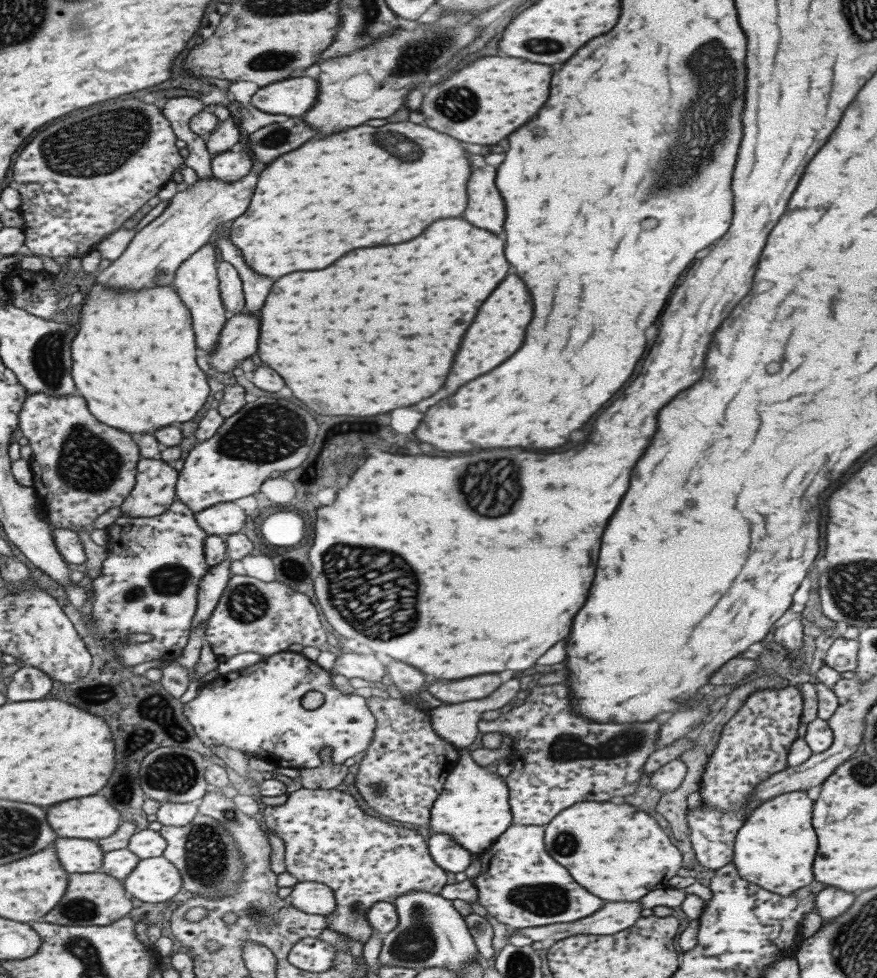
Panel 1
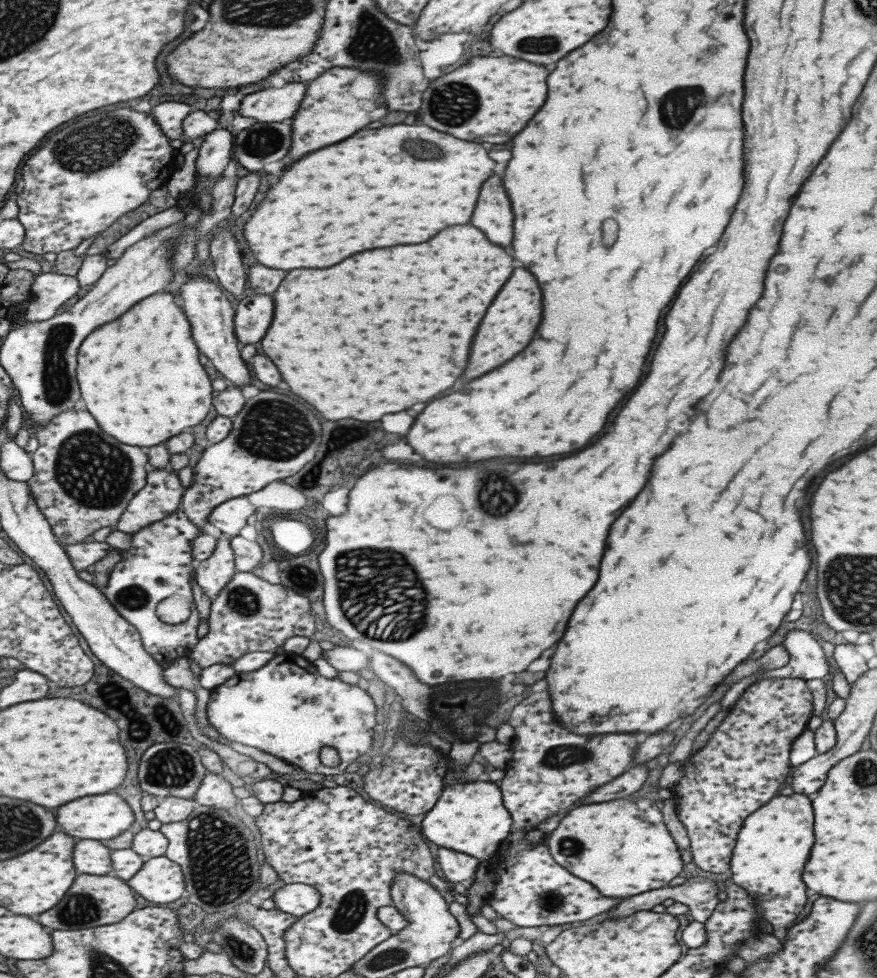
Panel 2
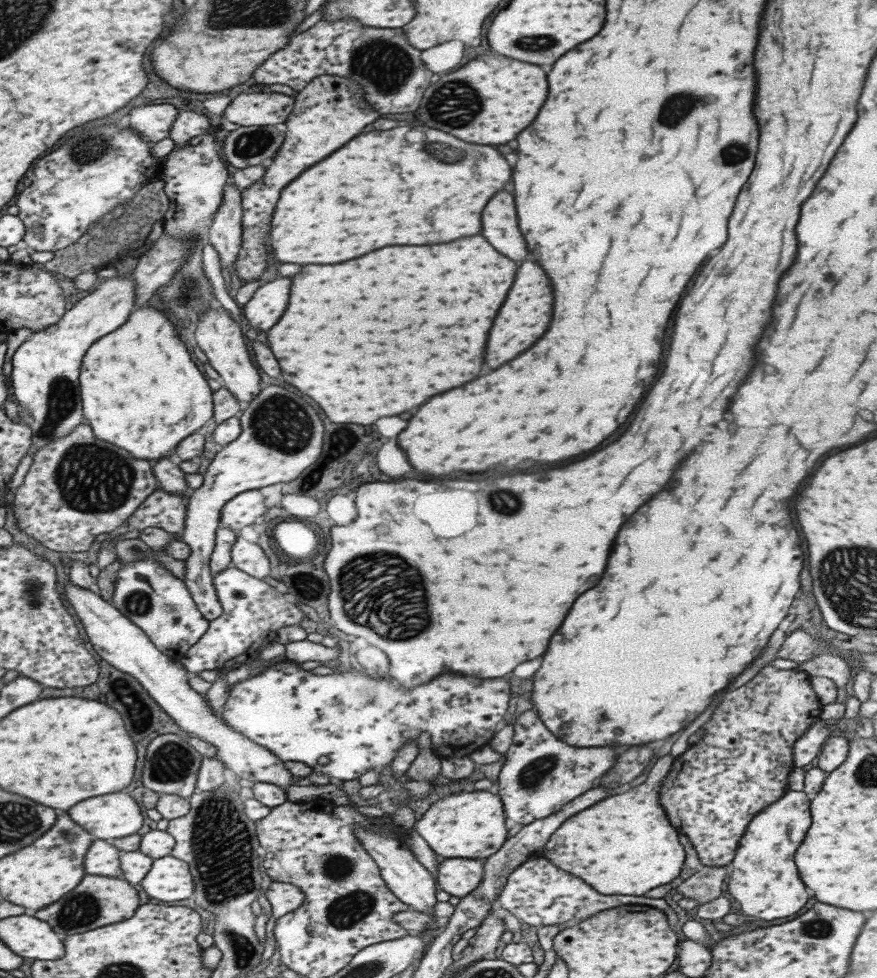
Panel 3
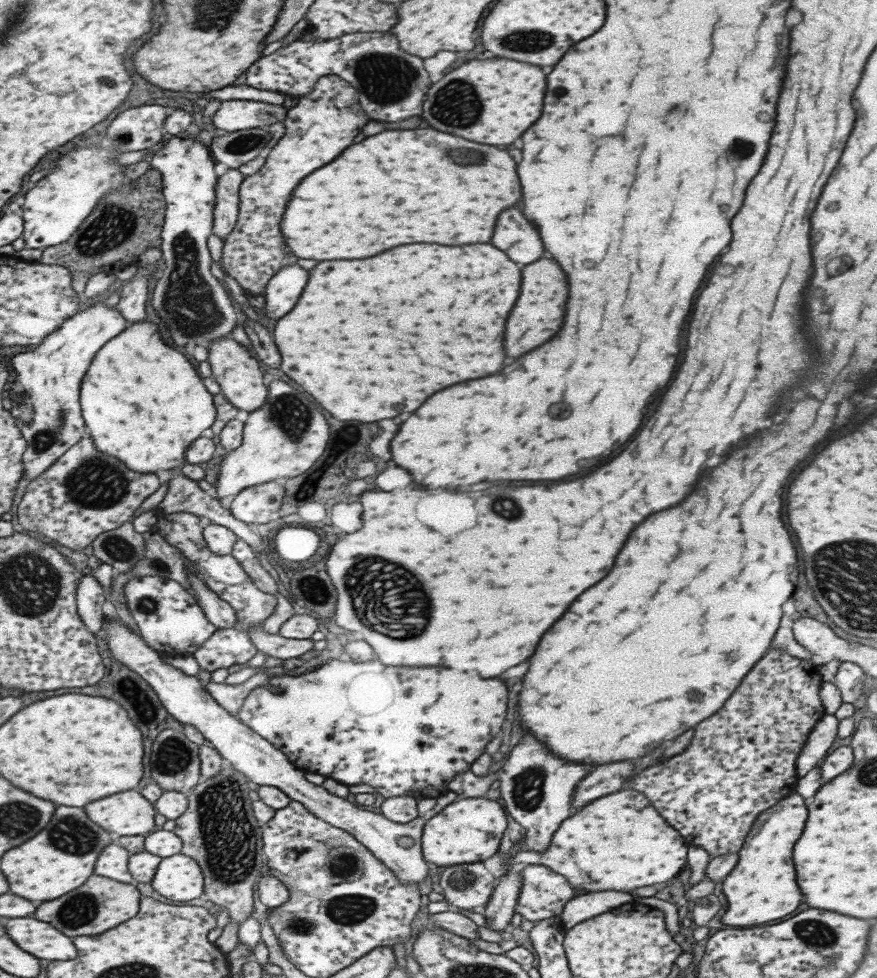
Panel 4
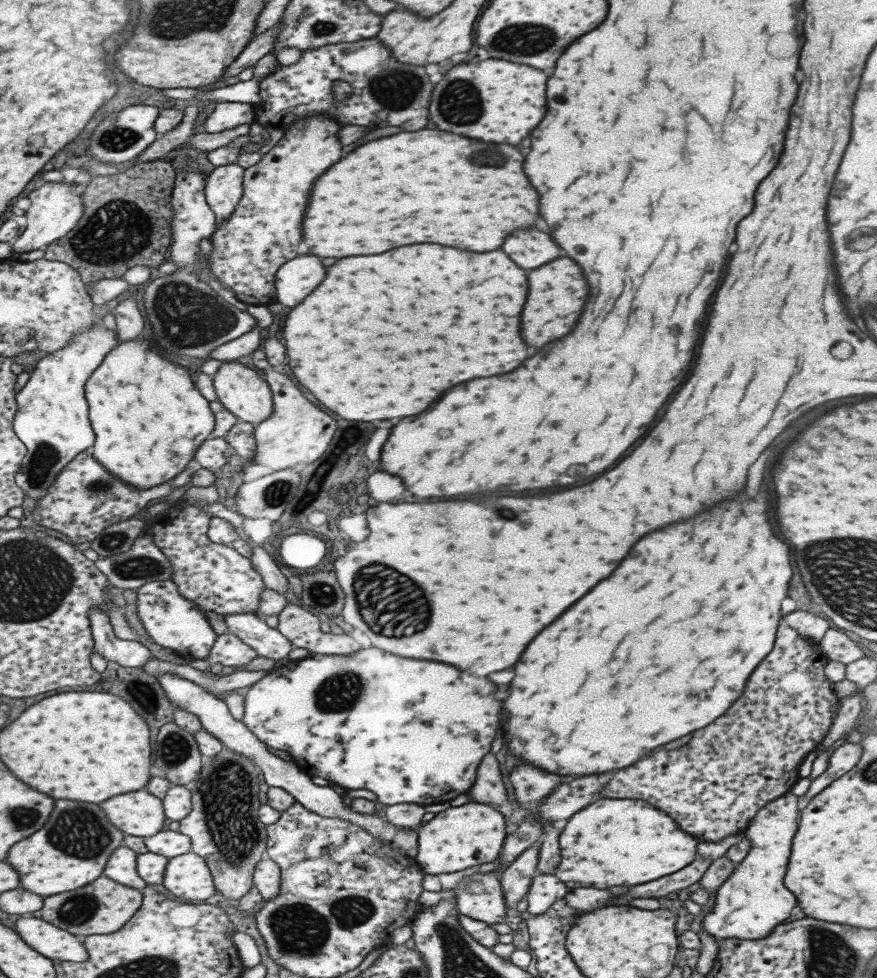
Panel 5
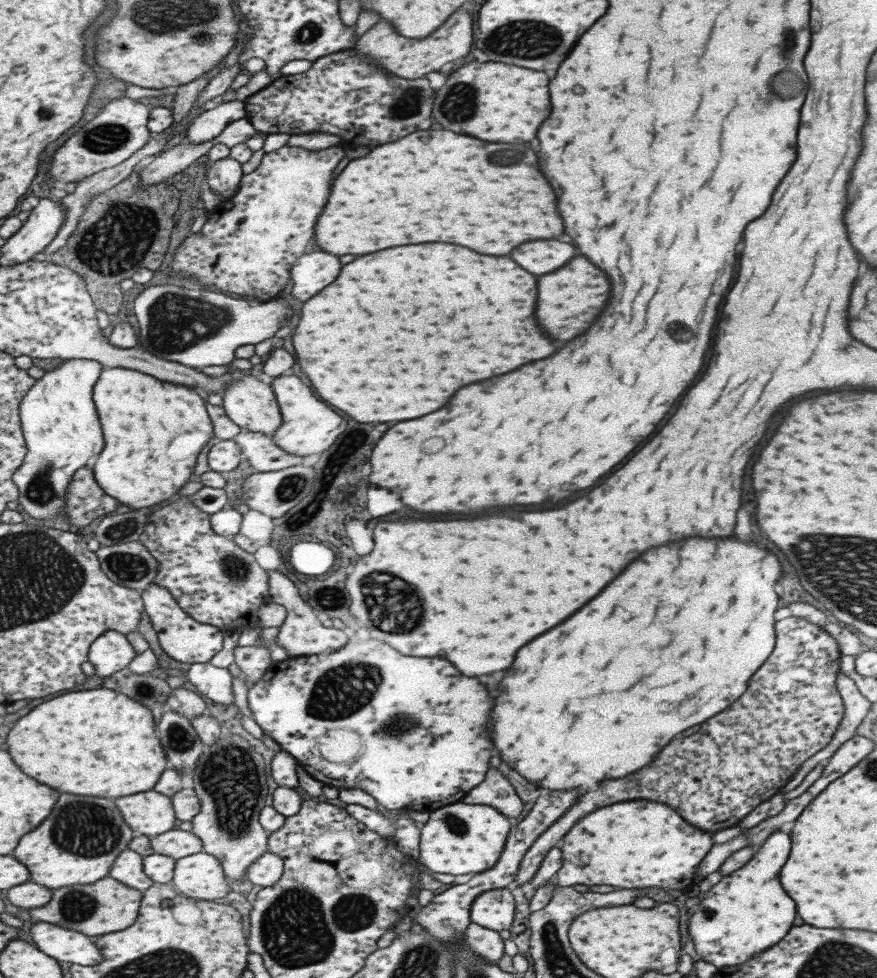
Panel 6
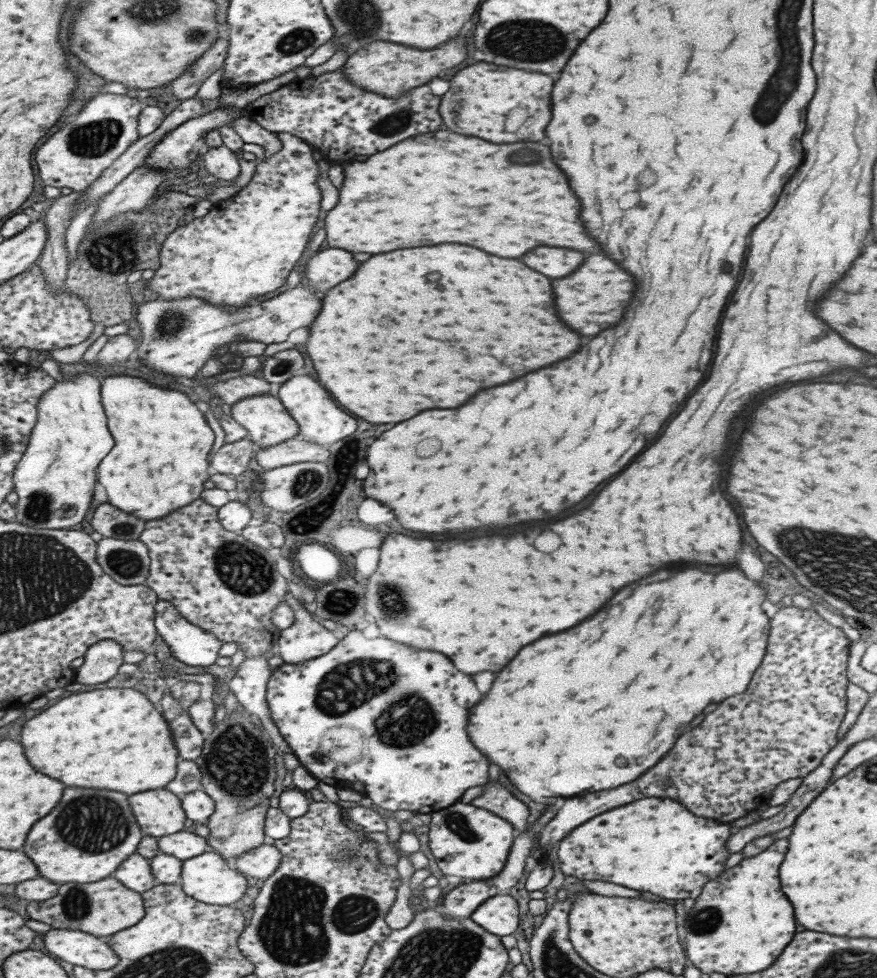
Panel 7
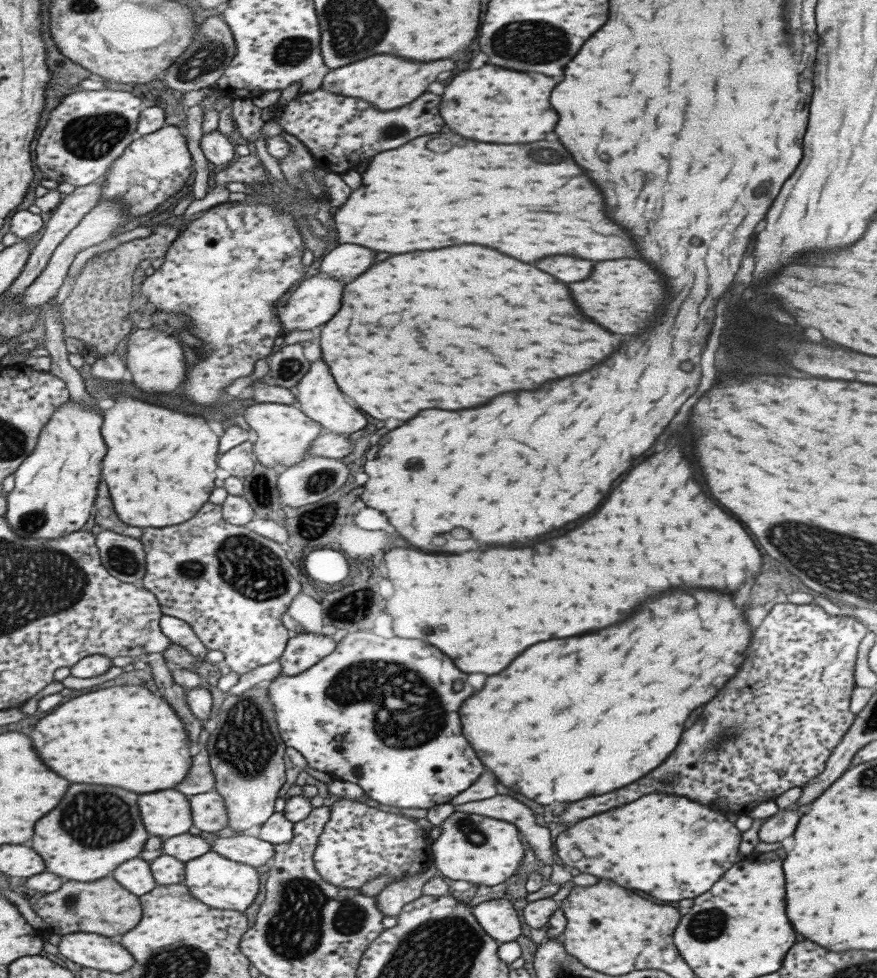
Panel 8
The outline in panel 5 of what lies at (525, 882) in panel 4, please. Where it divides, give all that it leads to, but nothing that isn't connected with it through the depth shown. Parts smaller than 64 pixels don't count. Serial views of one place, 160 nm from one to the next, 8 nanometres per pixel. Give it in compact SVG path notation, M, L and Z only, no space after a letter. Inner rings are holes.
M537 873L525 893L526 911L530 916L543 914L556 900L564 898L568 890L554 873Z

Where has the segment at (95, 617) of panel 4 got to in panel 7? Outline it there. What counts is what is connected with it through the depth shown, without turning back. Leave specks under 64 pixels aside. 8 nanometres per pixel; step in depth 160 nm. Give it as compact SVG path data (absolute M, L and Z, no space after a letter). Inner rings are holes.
M105 639L91 644L83 654L83 664L74 670L74 681L99 684L113 678L122 664L122 646Z

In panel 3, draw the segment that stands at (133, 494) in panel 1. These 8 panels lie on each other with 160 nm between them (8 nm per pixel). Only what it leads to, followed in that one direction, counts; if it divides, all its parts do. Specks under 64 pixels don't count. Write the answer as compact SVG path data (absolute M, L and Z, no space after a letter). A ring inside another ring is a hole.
M156 488L124 523L129 531L155 527L178 537L185 521L186 498Z

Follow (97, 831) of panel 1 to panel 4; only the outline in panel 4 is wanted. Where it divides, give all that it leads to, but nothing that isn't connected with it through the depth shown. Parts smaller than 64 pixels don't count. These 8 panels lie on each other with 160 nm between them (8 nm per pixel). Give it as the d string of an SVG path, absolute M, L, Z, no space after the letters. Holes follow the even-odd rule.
M129 790L129 792L117 792L113 796L105 796L97 802L91 802L87 806L83 806L83 810L87 812L87 816L98 824L105 832L115 832L117 836L145 836L152 831L155 826L153 824L153 816L156 811L154 806L145 800L139 791Z

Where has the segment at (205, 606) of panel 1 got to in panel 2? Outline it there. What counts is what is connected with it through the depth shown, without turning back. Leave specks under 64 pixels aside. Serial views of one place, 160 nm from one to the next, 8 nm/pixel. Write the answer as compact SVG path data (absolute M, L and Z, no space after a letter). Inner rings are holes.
M221 534L215 542L215 550L211 552L211 556L199 562L194 568L193 579L201 587L203 595L212 601L235 573L229 540Z

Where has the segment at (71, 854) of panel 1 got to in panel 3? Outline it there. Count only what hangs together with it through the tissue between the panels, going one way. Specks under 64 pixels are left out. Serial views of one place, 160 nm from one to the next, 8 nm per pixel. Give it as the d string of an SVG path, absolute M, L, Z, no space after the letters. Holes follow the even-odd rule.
M93 839L87 847L83 868L90 875L123 879L119 868L119 850L101 839Z

